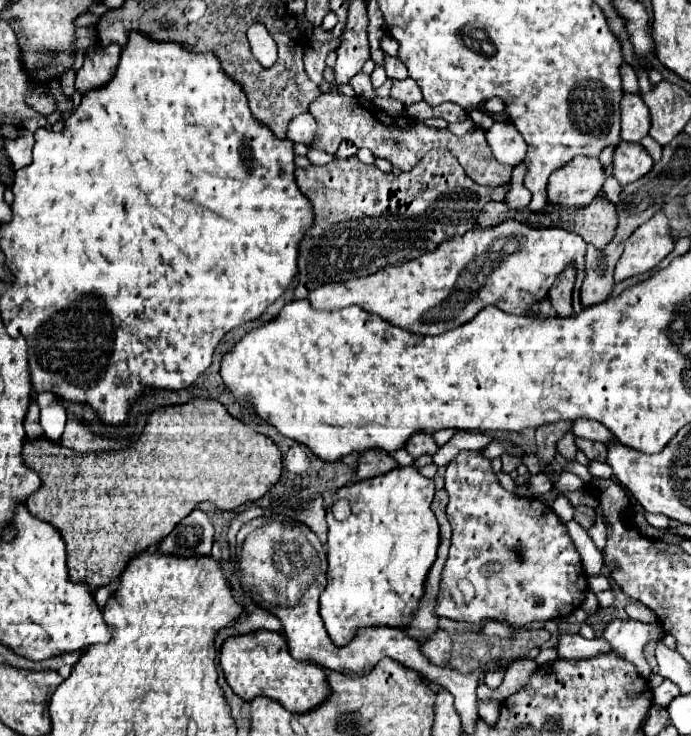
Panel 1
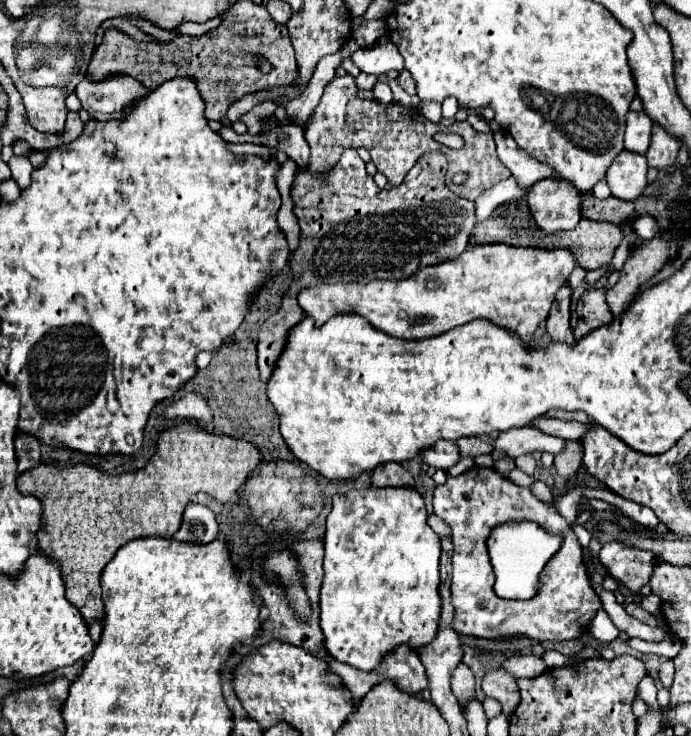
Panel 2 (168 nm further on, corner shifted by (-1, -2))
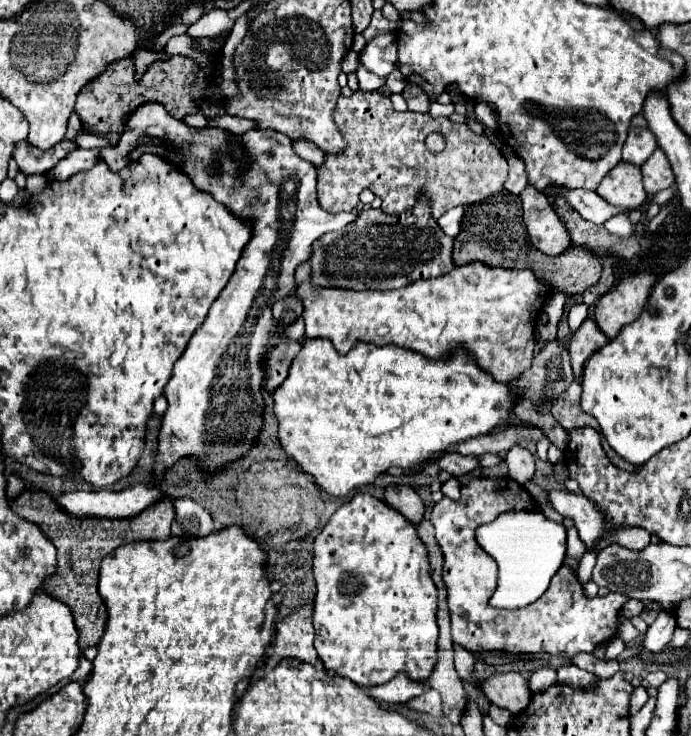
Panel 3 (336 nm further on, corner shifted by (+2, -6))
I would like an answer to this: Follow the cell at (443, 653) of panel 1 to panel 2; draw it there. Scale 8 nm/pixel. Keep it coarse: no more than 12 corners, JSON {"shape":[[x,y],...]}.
{"shape":[[465,663],[455,669],[451,689],[461,707],[475,699],[475,679]]}

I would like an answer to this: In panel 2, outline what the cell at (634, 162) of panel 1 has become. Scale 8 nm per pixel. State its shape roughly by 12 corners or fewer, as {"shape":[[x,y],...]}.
{"shape":[[623,151],[607,171],[613,197],[635,201],[647,187],[645,155]]}

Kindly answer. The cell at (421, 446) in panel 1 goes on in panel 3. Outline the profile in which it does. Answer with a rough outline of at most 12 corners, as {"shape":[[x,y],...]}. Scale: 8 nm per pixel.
{"shape":[[444,453],[434,463],[450,475],[462,477],[478,467],[478,459]]}

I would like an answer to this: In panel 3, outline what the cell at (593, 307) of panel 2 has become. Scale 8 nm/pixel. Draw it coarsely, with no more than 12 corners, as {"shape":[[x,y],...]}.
{"shape":[[592,317],[568,343],[574,375],[580,379],[584,361],[610,339]]}

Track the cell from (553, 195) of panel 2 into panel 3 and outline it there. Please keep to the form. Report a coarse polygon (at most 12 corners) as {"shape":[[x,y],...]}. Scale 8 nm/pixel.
{"shape":[[528,185],[520,199],[532,245],[558,255],[568,229],[548,197]]}

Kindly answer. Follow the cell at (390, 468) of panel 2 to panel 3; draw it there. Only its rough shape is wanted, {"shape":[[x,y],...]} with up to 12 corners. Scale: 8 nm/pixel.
{"shape":[[388,485],[384,501],[420,523],[424,503],[408,485]]}

